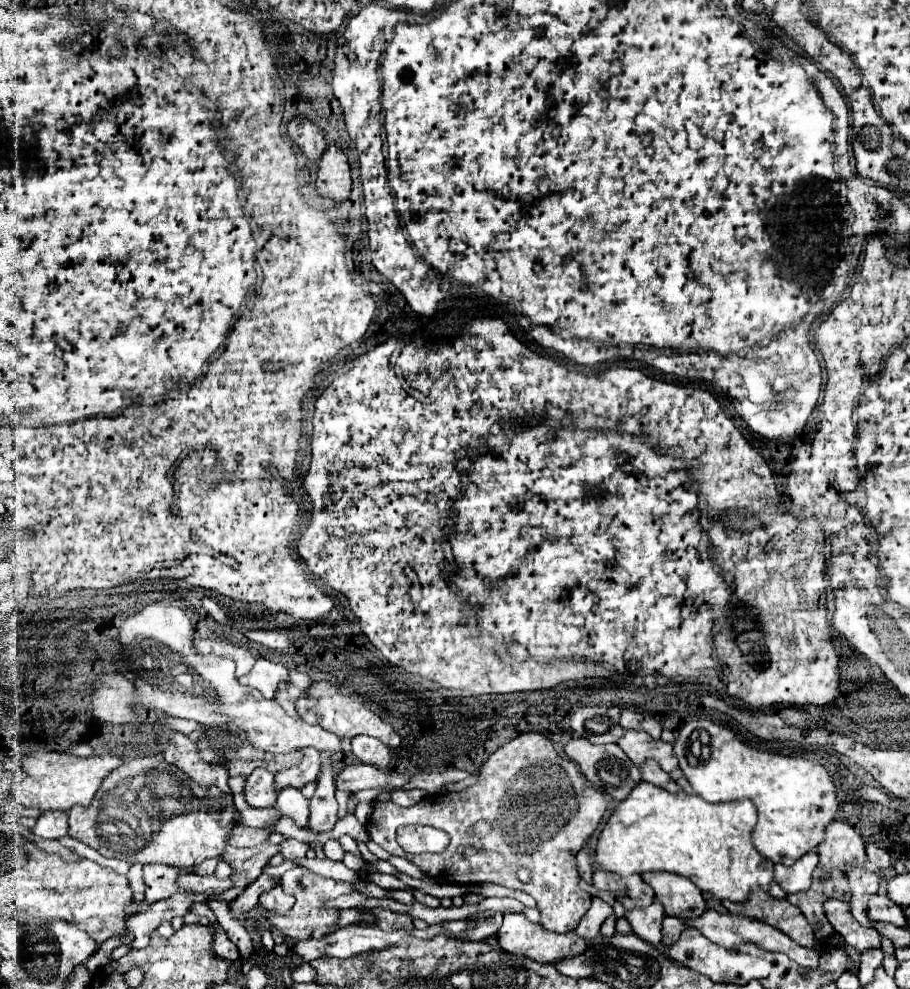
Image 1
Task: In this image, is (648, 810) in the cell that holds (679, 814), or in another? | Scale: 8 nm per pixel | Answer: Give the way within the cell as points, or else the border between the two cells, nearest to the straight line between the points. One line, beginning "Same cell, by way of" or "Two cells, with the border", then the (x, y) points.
Same cell, by way of (662, 808)

